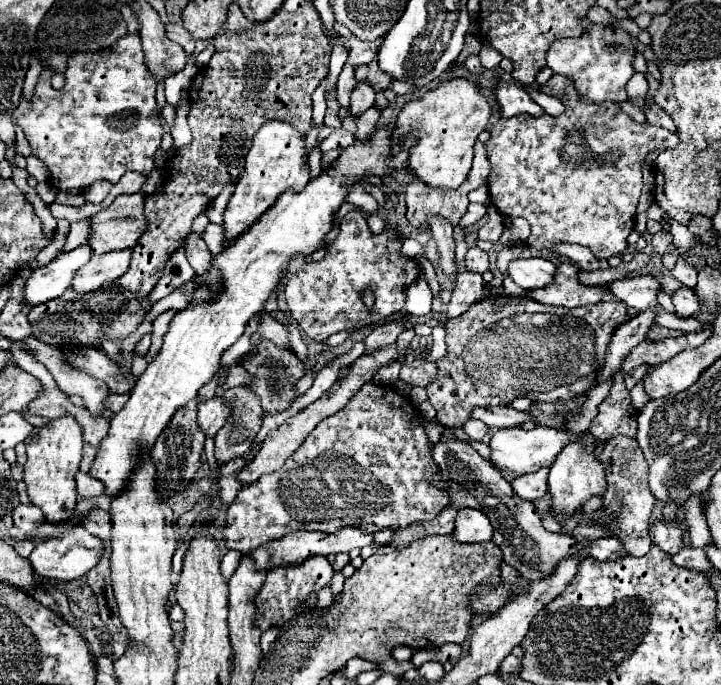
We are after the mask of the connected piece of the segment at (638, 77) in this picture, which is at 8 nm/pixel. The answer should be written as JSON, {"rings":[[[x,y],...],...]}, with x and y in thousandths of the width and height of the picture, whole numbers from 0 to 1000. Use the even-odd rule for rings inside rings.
{"rings":[[[883,105],[875,111],[875,117],[870,120],[870,137],[872,137],[872,146],[883,155],[895,155],[895,143],[897,143],[897,134],[900,134],[900,123],[895,117],[895,108]]]}

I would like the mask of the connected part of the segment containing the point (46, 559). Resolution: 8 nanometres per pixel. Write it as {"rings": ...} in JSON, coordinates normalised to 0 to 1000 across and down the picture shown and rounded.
{"rings":[[[90,762],[90,777],[85,782],[74,782],[65,788],[57,788],[43,812],[40,820],[49,832],[49,838],[60,841],[60,844],[82,844],[82,847],[104,847],[112,844],[115,838],[121,838],[126,829],[132,829],[137,823],[137,818],[146,809],[146,797],[143,788],[123,780],[118,771],[112,771],[110,765],[98,765]]]}

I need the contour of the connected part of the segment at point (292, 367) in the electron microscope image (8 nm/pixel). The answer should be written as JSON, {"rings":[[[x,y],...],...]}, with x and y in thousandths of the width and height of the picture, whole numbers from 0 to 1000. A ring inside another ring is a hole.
{"rings":[[[359,499],[356,517],[337,520],[334,534],[351,549],[345,569],[351,569],[362,581],[362,596],[368,599],[368,610],[384,607],[384,604],[401,599],[404,590],[412,584],[409,561],[420,549],[420,528],[404,511],[384,511],[384,505],[379,505],[379,499]]]}

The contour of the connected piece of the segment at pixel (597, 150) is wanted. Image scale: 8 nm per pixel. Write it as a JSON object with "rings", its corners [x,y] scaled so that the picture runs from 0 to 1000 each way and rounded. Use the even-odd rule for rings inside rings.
{"rings":[[[775,108],[764,111],[764,117],[753,126],[753,134],[778,143],[786,161],[773,172],[761,166],[753,166],[748,172],[736,166],[720,166],[712,172],[695,172],[681,184],[681,201],[673,207],[675,228],[681,234],[681,254],[675,263],[681,295],[695,312],[706,318],[723,315],[734,324],[736,345],[731,356],[736,362],[767,362],[778,353],[789,353],[814,359],[828,377],[864,371],[872,359],[870,345],[881,333],[881,309],[892,272],[889,239],[903,216],[933,216],[939,213],[942,201],[928,190],[878,178],[870,166],[861,164],[859,152],[817,152],[800,143],[792,120]]]}

